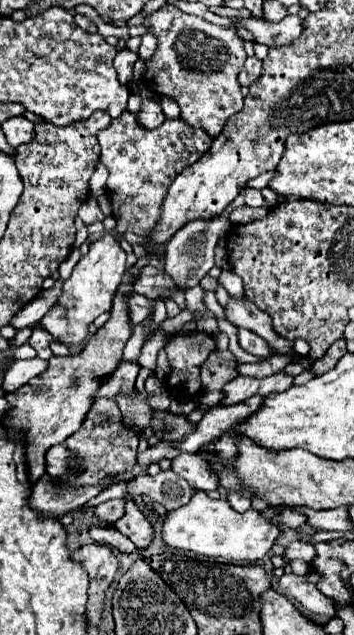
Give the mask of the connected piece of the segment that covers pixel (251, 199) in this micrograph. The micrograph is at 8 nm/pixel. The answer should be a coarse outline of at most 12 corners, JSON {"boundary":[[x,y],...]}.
{"boundary":[[244,186],[242,196],[248,206],[262,206],[260,190]]}

